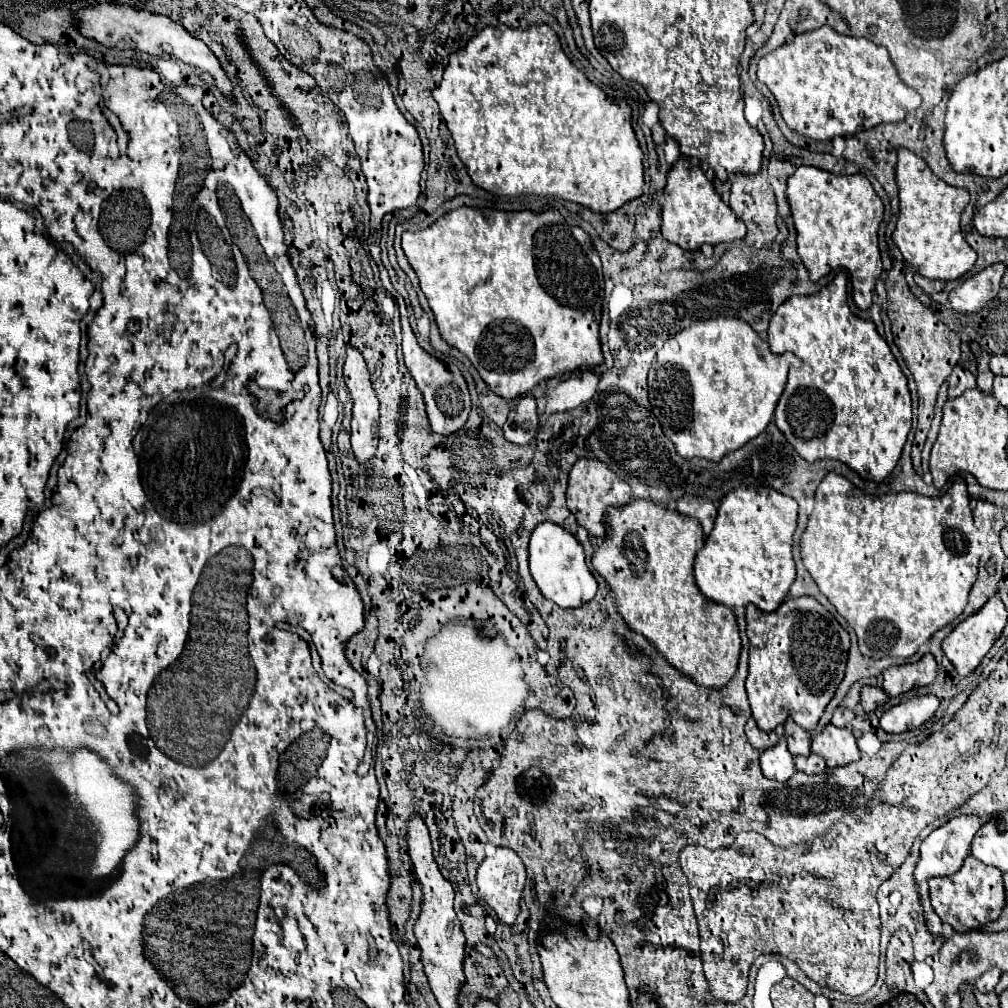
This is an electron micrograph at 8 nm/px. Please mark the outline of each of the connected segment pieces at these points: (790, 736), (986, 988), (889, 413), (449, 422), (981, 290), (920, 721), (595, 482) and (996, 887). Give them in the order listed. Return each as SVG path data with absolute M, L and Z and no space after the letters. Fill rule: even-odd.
M788 719L784 723L784 737L788 741L788 751L792 753L792 757L810 755L810 733L804 731L802 727L798 727L792 719Z
M990 969L990 971L986 971L986 973L976 981L976 989L978 989L980 993L992 993L998 981L1000 981L1000 971L998 971L998 969Z
M838 273L836 279L826 289L822 289L822 291L818 291L814 295L806 295L806 297L792 295L792 297L788 297L788 301L784 301L784 305L780 305L780 309L776 309L776 313L772 315L772 321L770 321L770 327L768 327L768 345L770 345L770 351L774 355L782 355L786 351L792 351L802 361L802 367L792 367L790 369L786 389L784 389L784 393L780 397L780 401L776 405L776 413L774 413L776 427L782 431L782 435L794 447L794 451L800 453L800 457L804 461L808 461L808 463L822 461L822 459L836 459L836 461L846 463L850 469L854 469L862 479L870 479L870 481L876 481L876 483L882 481L896 467L896 463L900 459L900 453L902 453L902 447L906 443L906 437L908 437L908 431L910 431L910 421L912 421L912 399L910 399L910 391L908 391L908 381L906 381L898 361L894 359L886 339L878 335L876 325L872 321L858 319L850 311L848 293L846 293L846 275Z
M396 293L396 301L400 307L400 317L402 317L402 351L404 351L404 363L412 375L412 379L416 381L416 387L422 391L424 395L424 403L426 403L426 413L428 413L428 421L434 433L440 435L450 435L454 431L458 431L460 427L464 427L468 413L470 413L470 393L466 387L466 381L462 377L462 373L458 371L458 367L452 367L452 371L438 361L436 357L428 355L418 343L416 337L410 329L408 323L408 315L406 315L406 307L404 307L404 299L400 297L400 293Z
M994 263L984 271L972 275L956 289L950 291L950 307L960 313L976 313L1000 291L1000 281L1004 275L1004 265Z
M936 695L912 697L884 711L884 715L880 717L880 727L886 733L904 733L904 731L916 729L934 717L938 705L940 703Z
M582 457L570 469L566 497L568 497L568 509L576 517L578 525L586 527L588 533L594 537L604 537L606 535L606 527L604 527L606 509L628 505L632 493L630 493L630 485L626 481L622 481L614 471L610 471L608 465L604 465L598 459L584 459Z
M972 855L964 861L960 871L946 877L932 877L928 879L928 885L930 885L930 903L936 915L942 919L942 923L952 925L952 929L958 933L978 931L986 923L996 921L1002 909L1006 907L1002 873L996 867L980 863Z

